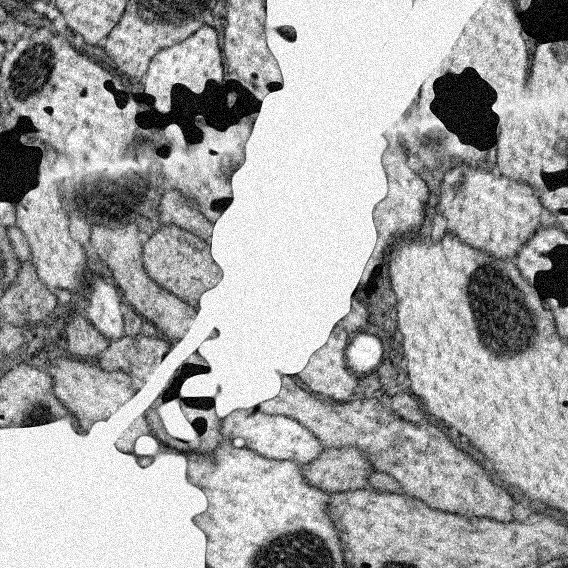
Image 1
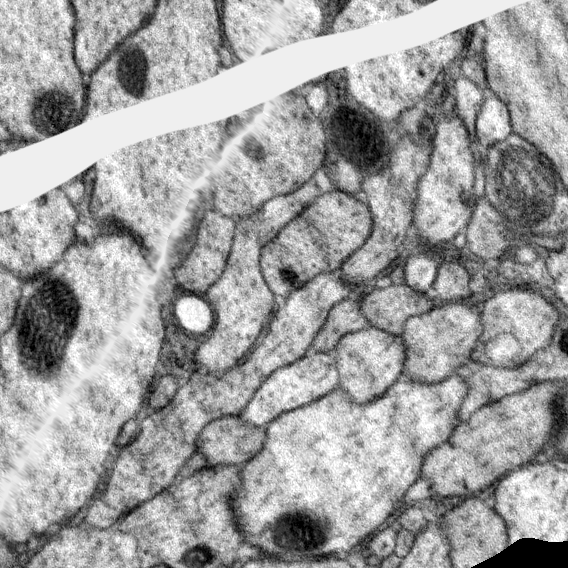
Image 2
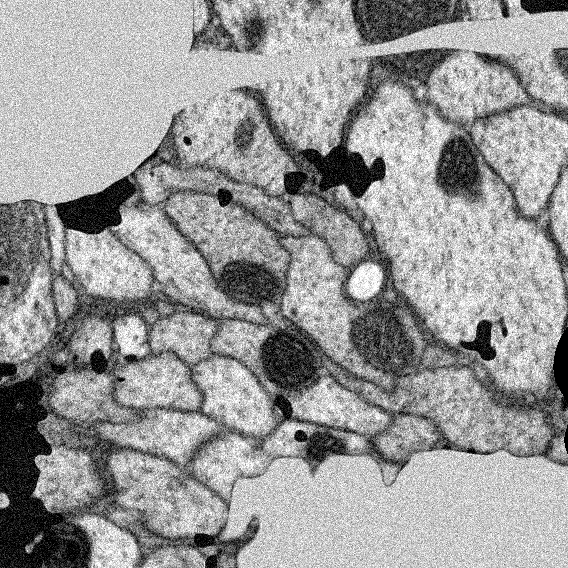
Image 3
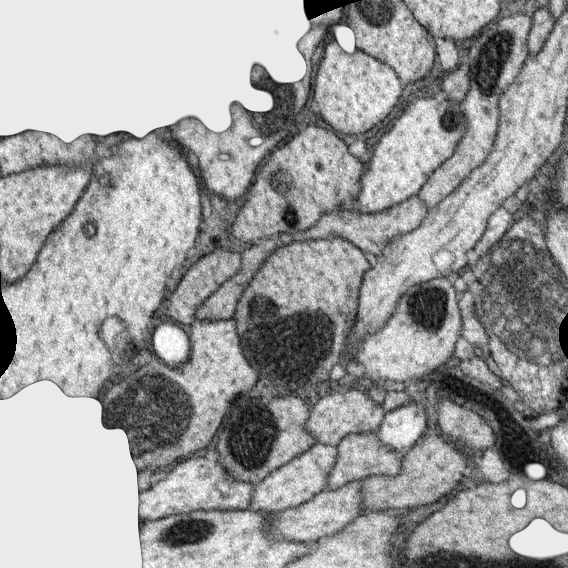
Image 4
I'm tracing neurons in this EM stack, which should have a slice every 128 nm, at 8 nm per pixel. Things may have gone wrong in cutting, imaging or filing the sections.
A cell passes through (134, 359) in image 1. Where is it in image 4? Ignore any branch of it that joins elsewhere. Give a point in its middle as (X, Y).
(334, 417)

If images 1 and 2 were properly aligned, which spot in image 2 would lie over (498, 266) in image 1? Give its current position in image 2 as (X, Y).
(41, 304)

